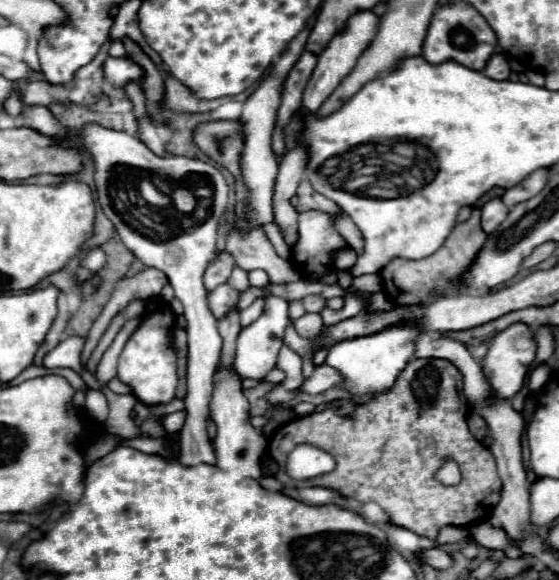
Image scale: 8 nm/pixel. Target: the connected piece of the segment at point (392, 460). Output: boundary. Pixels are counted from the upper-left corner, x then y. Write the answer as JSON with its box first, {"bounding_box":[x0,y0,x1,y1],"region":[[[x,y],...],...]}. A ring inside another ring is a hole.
{"bounding_box":[268,358,502,540],"region":[[[438,358],[410,360],[410,364],[406,364],[406,368],[398,376],[390,392],[376,394],[370,402],[356,406],[350,416],[340,416],[334,408],[326,408],[324,412],[314,412],[304,418],[294,418],[278,426],[268,440],[268,454],[280,468],[274,474],[274,478],[278,478],[286,486],[330,488],[330,490],[340,492],[342,496],[352,496],[354,500],[362,504],[376,502],[388,514],[392,524],[434,540],[440,526],[446,526],[446,524],[470,526],[474,522],[488,520],[494,506],[500,500],[502,480],[498,476],[494,456],[488,448],[484,448],[478,440],[474,440],[466,424],[466,414],[468,414],[468,400],[462,390],[462,374],[452,362],[438,360]],[[298,444],[312,444],[332,454],[336,460],[336,468],[330,474],[324,474],[306,482],[290,480],[284,472],[284,464],[286,464],[288,454]],[[448,458],[460,464],[462,482],[458,486],[444,486],[434,476],[436,470],[442,466],[442,462]]]}

